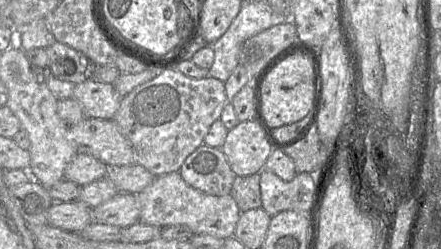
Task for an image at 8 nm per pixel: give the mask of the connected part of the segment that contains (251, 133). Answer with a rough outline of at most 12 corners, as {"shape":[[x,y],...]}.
{"shape":[[253,119],[222,146],[236,176],[260,173],[272,150]]}

